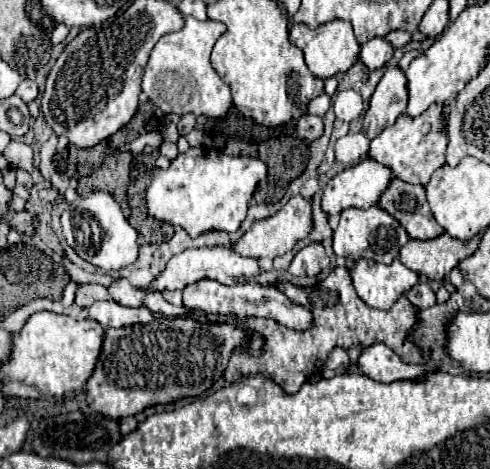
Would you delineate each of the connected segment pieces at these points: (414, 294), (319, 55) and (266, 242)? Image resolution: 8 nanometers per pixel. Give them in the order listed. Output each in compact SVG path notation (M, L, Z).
M426 281L416 283L416 285L406 293L406 297L408 297L408 301L410 301L416 309L426 309L426 307L436 305L434 291L430 289L430 285L428 285Z
M342 19L328 21L316 29L312 29L308 25L292 25L290 41L304 51L308 69L320 79L328 79L328 77L334 77L338 73L348 71L360 57L360 45L352 33L352 25L348 21L342 21Z
M292 197L284 209L276 211L274 215L266 217L266 219L258 219L252 223L252 227L232 245L232 251L236 251L242 257L252 257L252 259L262 259L262 257L278 257L284 255L286 251L290 251L296 241L304 239L312 229L312 207L310 207L310 199L304 197Z

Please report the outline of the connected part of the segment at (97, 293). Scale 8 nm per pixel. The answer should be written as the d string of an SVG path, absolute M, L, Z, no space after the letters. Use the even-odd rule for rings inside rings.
M86 283L86 285L78 285L76 291L76 305L80 307L90 307L94 301L104 301L110 299L110 293L104 285L98 283Z

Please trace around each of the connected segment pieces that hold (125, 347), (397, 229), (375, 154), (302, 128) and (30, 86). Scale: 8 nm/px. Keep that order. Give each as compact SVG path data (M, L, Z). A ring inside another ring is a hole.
M166 319L148 325L104 329L100 357L86 381L88 407L110 419L124 419L154 405L198 397L222 377L232 349L242 341L244 333L240 329L192 319Z
M372 205L368 209L344 209L340 213L340 223L334 229L334 253L338 257L354 261L364 257L376 263L392 263L398 257L400 247L404 247L408 239L410 237L406 229L378 205Z
M432 105L428 113L422 113L416 119L410 119L408 115L400 115L392 127L386 127L376 139L370 143L368 157L388 169L392 169L394 177L408 181L408 183L420 183L426 185L432 177L432 173L444 165L444 151L448 145L446 139L446 123L440 121L442 105Z
M302 115L300 119L298 119L298 123L296 123L296 131L298 131L298 137L300 139L304 139L304 141L314 141L314 139L318 139L320 135L322 135L322 131L324 131L324 125L322 125L322 117L318 117L318 115Z
M24 79L24 81L18 85L18 89L16 89L16 95L18 95L22 101L30 103L32 99L36 99L36 95L38 95L38 87L36 87L36 83L34 83L34 81L30 81L30 79Z

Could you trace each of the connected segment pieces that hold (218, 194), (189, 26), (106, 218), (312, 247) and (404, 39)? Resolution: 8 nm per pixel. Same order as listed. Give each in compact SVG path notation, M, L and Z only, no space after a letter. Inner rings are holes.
M192 147L178 155L168 169L154 169L146 189L148 213L160 221L180 225L190 237L220 229L238 231L248 213L248 201L260 180L266 180L267 166L258 157L230 157L218 149Z
M184 17L184 27L180 31L162 35L160 41L154 45L150 59L144 67L142 91L148 95L148 99L164 113L224 117L232 105L230 87L220 79L220 75L210 65L210 51L224 31L224 23L210 19L196 21L194 17Z
M94 191L94 193L88 195L88 197L80 197L72 207L64 209L64 213L62 213L62 217L60 217L60 223L62 223L62 233L64 233L66 243L68 243L82 259L86 259L88 263L100 267L102 271L118 271L118 269L122 269L122 267L134 263L136 257L138 257L138 243L136 243L138 233L136 233L136 229L126 221L126 217L124 217L120 205L114 201L114 197L112 197L110 193L106 193L106 191ZM74 207L92 213L92 215L96 217L96 221L100 223L100 227L102 227L102 245L100 245L100 249L98 249L94 255L84 253L84 251L76 245L76 241L74 241L74 225L72 225Z
M310 243L308 247L300 249L294 255L288 271L292 275L300 275L300 277L318 275L326 265L328 265L328 257L324 253L324 247L320 243Z
M398 29L398 31L388 33L386 35L386 41L390 41L398 49L398 47L404 47L406 43L410 43L412 41L412 35L408 31L404 31L404 29Z

